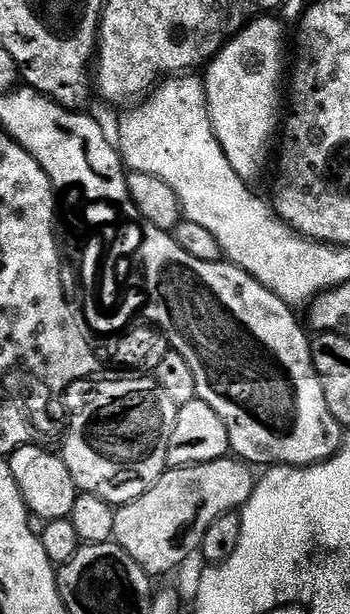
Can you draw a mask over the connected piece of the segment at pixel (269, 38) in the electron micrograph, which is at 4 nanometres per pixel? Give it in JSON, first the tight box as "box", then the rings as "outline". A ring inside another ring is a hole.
{"box":[205,16,284,184],"outline":[[[258,16],[247,22],[205,67],[206,107],[214,135],[218,137],[224,156],[228,156],[228,164],[232,164],[232,172],[247,184],[254,184],[265,172],[270,141],[273,138],[275,141],[280,130],[278,89],[284,86],[283,23],[275,18]]]}

